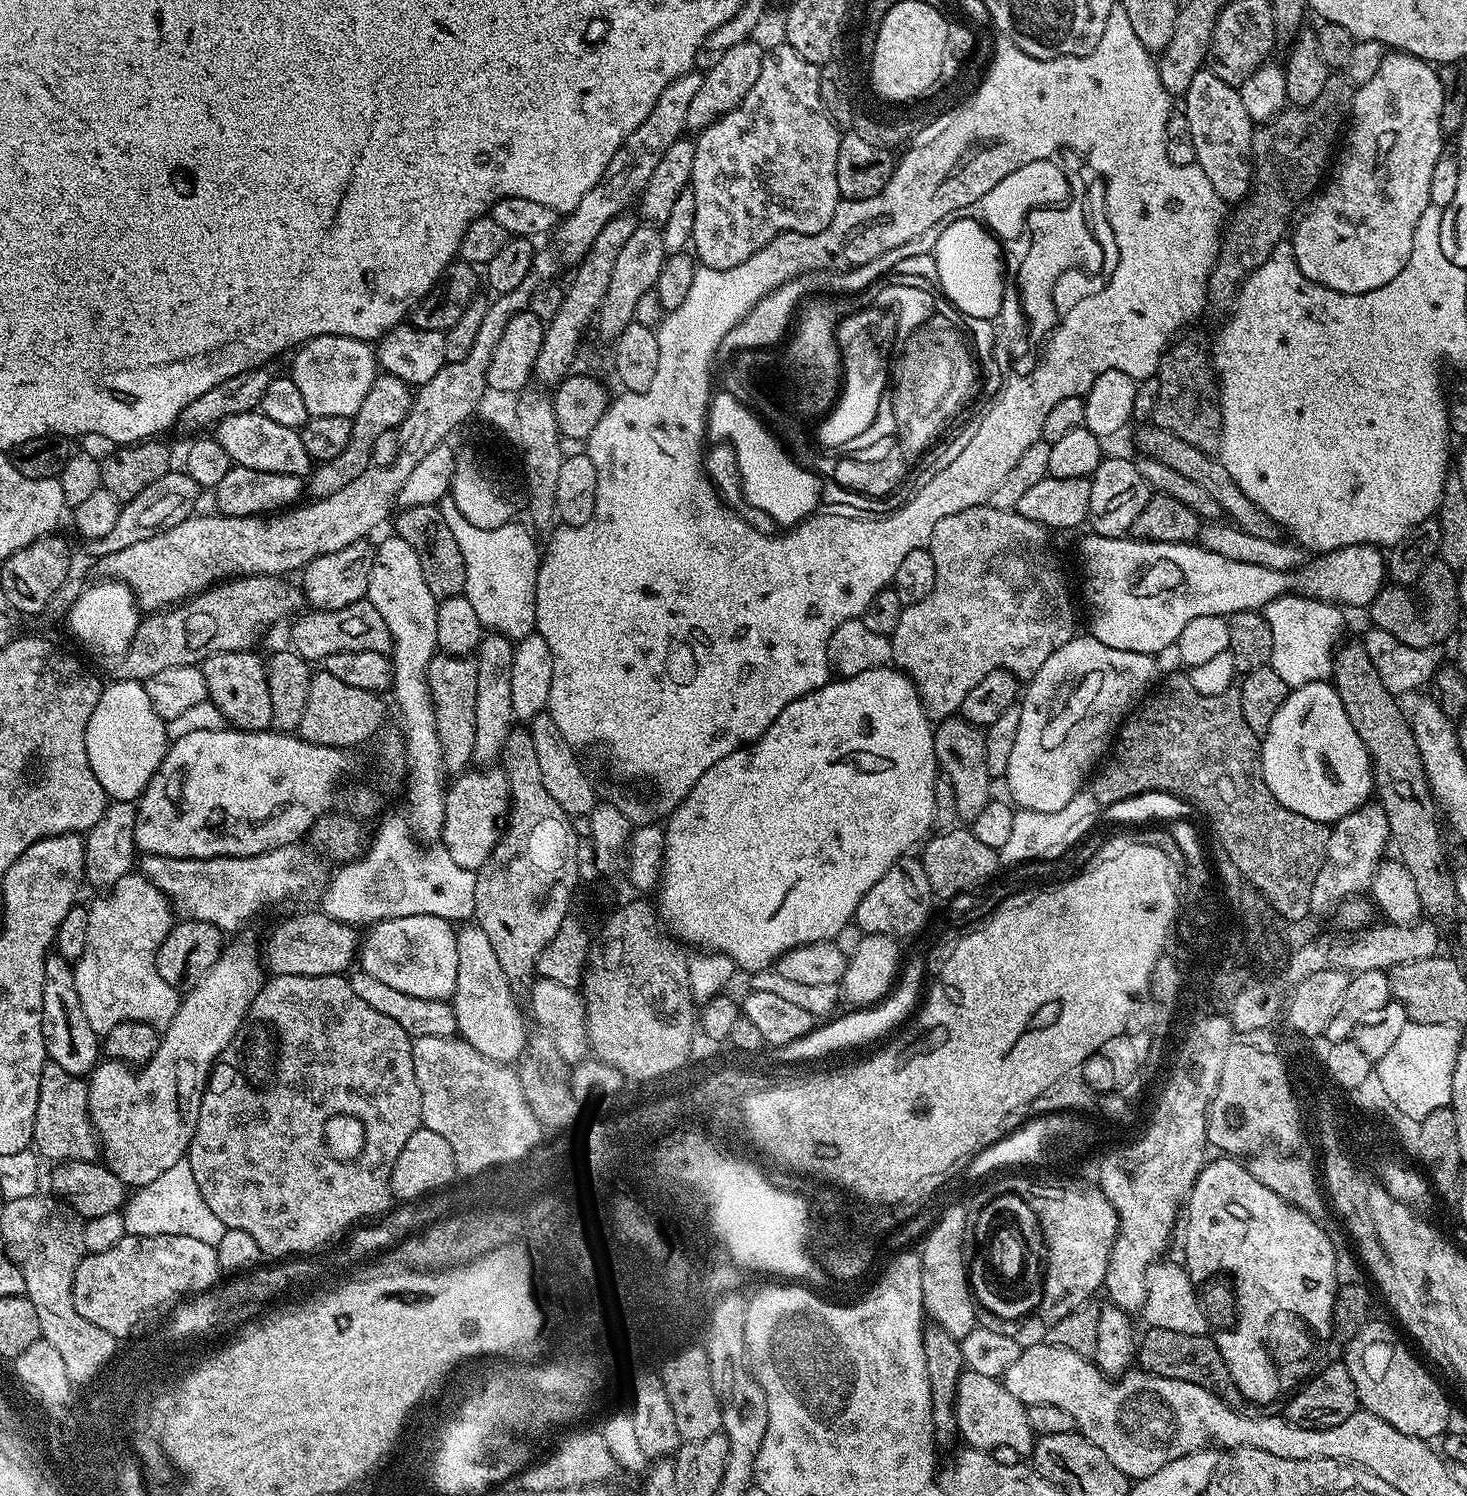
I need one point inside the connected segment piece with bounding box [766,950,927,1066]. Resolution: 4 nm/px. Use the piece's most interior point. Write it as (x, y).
(861, 1026)

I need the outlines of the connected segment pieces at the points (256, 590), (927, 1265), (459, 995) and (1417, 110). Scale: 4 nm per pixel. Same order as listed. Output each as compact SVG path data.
M242 576L231 582L220 582L215 586L193 595L187 602L179 606L169 607L155 614L148 614L141 619L138 630L125 650L119 657L116 676L121 680L149 680L161 670L170 670L170 666L196 666L208 656L219 652L238 652L247 649L256 636L264 632L264 624L276 624L283 616L291 614L295 608L303 609L306 601L299 587L287 584L287 579L279 576Z
M953 1203L942 1211L942 1222L938 1226L927 1229L924 1249L919 1249L922 1266L922 1298L927 1319L935 1327L950 1334L957 1342L970 1330L977 1328L978 1304L973 1297L969 1284L969 1261L964 1258L966 1247L962 1244L965 1228L965 1216L960 1207Z
M469 926L459 929L456 932L456 945L458 946L458 982L450 1000L452 1009L456 1011L456 1031L475 1052L482 1054L486 1059L494 1060L497 1064L511 1065L525 1055L524 1047L528 1044L528 1028L524 1025L524 1016L520 1013L519 1006L516 1005L516 996L512 993L513 985L504 975L502 966L494 954L494 946L490 946L481 928Z
M1389 51L1382 66L1374 70L1374 78L1353 91L1352 111L1343 137L1344 153L1332 176L1332 184L1325 183L1322 190L1303 201L1290 232L1292 257L1307 280L1335 292L1357 296L1378 290L1398 278L1410 258L1418 218L1422 218L1422 210L1432 203L1430 174L1434 174L1438 154L1446 148L1446 137L1440 130L1441 114L1442 82L1437 69L1409 52Z

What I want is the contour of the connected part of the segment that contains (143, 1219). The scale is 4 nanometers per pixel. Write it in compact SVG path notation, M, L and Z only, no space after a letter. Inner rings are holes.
M189 1159L179 1160L161 1177L144 1188L137 1189L124 1210L124 1231L131 1236L157 1236L158 1234L183 1234L207 1245L216 1246L227 1232L224 1220L218 1218L204 1198L200 1183L194 1178Z

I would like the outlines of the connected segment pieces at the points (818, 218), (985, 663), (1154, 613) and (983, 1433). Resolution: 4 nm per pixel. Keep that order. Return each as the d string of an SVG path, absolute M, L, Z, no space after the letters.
M780 42L777 48L769 47L764 53L762 71L758 74L758 82L750 86L750 94L742 98L742 102L734 110L718 117L709 128L704 129L695 137L694 166L692 167L692 182L690 189L694 196L694 228L691 243L696 246L694 256L705 268L714 270L730 270L730 266L738 266L746 262L762 246L766 246L775 236L781 236L784 232L797 232L813 236L826 226L830 226L830 218L834 218L836 208L840 205L841 194L838 190L838 146L840 145L841 129L828 117L828 111L820 97L820 68L815 64L806 62L798 50L794 50L788 43Z
M988 503L979 504L970 510L958 510L958 514L949 514L948 517L942 518L942 522L938 522L938 526L934 526L934 534L930 541L930 551L936 567L934 590L930 590L930 594L926 594L922 602L914 602L905 606L902 610L902 618L898 618L898 626L892 631L890 637L891 663L911 680L929 720L939 722L957 715L962 706L962 698L966 698L966 694L970 694L970 690L974 690L974 686L978 686L978 682L982 682L986 674L999 668L1013 672L1016 679L1021 682L1031 680L1034 674L1038 674L1038 670L1042 670L1046 658L1050 658L1054 650L1066 646L1066 642L1070 642L1077 635L1076 608L1072 605L1072 592L1068 589L1068 580L1064 577L1063 570L1060 569L1060 560L1056 557L1056 552L1052 549L1052 540L1048 536L1051 536L1049 529L1044 528L1038 522L1030 522L1030 518L1022 518L1022 514L1014 510L991 508Z
M1088 534L1080 544L1080 552L1084 555L1084 588L1088 591L1088 624L1092 627L1089 628L1091 636L1106 646L1114 646L1114 650L1149 654L1158 654L1166 650L1166 646L1175 644L1182 630L1186 630L1186 622L1194 618L1227 618L1235 612L1262 610L1279 596L1289 595L1290 589L1329 604L1349 604L1352 608L1367 609L1386 584L1386 556L1374 544L1344 544L1340 548L1321 551L1317 560L1309 559L1295 574L1282 570L1266 570L1266 566L1254 566L1250 562L1234 562L1230 558L1222 558L1222 554L1206 551L1196 542L1159 544L1149 540Z
M971 1370L960 1373L956 1387L956 1426L959 1435L964 1436L965 1445L981 1450L1009 1448L1024 1458L1034 1447L1034 1433L1028 1421L1028 1409L1006 1390L1004 1384L995 1376L978 1374Z

